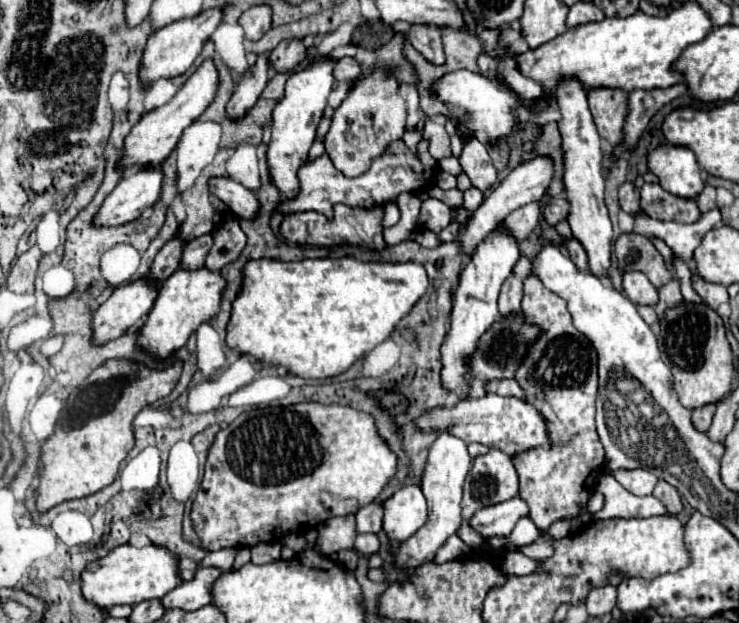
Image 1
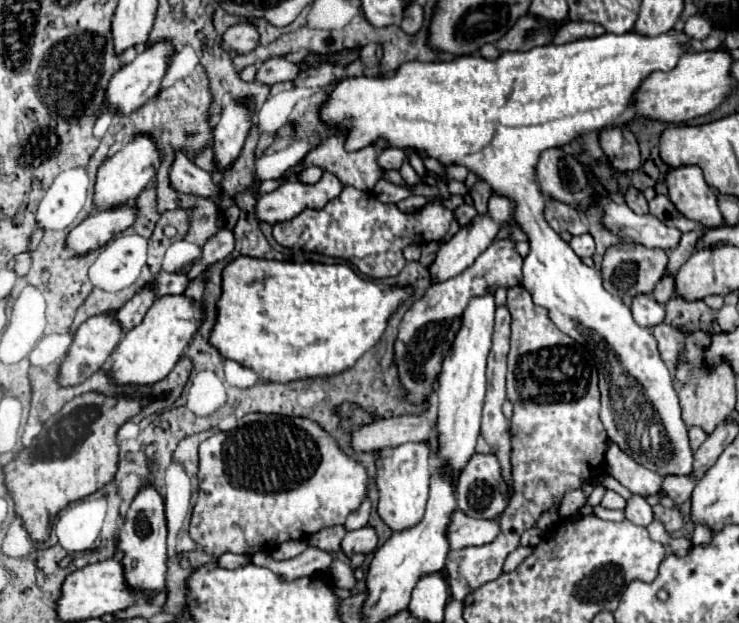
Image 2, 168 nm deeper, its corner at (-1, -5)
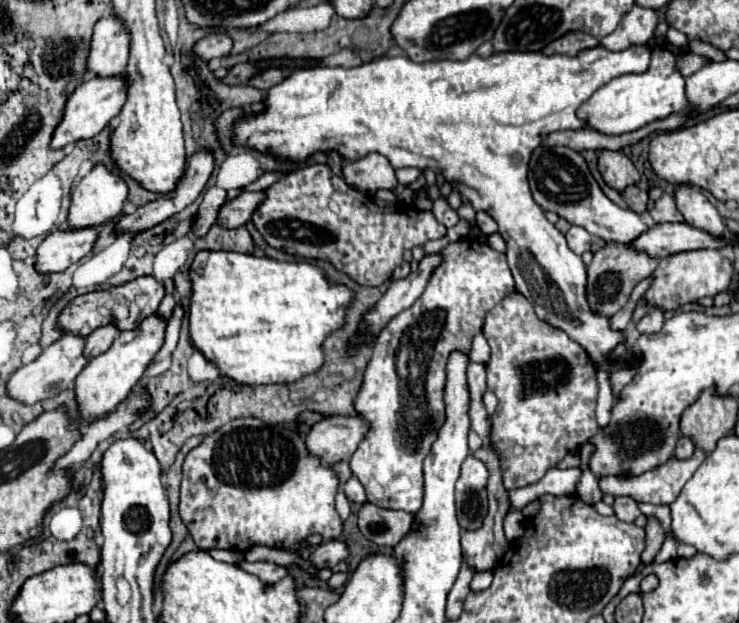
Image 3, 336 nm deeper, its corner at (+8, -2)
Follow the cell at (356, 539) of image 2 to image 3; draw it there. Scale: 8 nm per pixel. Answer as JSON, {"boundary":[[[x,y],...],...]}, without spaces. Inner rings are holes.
{"boundary":[[[332,539],[332,541],[326,541],[326,543],[320,543],[310,559],[312,563],[318,567],[318,569],[324,569],[324,567],[336,567],[340,561],[344,561],[348,557],[348,545],[344,541],[338,541],[338,539]]]}

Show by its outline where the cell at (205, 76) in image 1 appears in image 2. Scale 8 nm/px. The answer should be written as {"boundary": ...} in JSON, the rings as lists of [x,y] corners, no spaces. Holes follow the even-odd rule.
{"boundary":[[[135,136],[133,140],[129,140],[121,152],[105,160],[101,168],[97,170],[95,196],[93,196],[95,208],[97,210],[119,208],[119,206],[135,202],[135,198],[143,192],[147,182],[155,176],[157,166],[159,166],[159,152],[155,150],[155,144],[149,136]]]}

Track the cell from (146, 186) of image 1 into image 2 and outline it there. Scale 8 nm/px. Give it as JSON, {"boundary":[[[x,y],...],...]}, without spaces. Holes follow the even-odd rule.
{"boundary":[[[133,204],[95,212],[67,234],[65,244],[77,256],[85,256],[93,250],[103,248],[109,240],[113,240],[123,230],[127,230],[135,222],[135,218],[137,218],[137,210]]]}

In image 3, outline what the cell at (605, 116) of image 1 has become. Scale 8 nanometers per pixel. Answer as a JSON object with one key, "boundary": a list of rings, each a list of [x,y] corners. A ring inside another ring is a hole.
{"boundary":[[[602,149],[598,155],[598,169],[604,181],[616,191],[622,191],[626,185],[636,185],[640,179],[636,167],[622,151]]]}

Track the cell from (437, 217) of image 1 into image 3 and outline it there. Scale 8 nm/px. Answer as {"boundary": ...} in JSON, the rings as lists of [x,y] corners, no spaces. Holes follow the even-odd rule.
{"boundary":[[[318,163],[282,175],[280,181],[266,191],[266,201],[256,209],[252,221],[268,245],[306,259],[330,261],[336,269],[348,273],[354,281],[368,287],[382,285],[392,277],[394,267],[402,263],[404,249],[412,249],[414,245],[424,245],[430,239],[440,239],[446,235],[446,227],[436,221],[432,211],[420,211],[414,207],[400,207],[390,211],[382,209],[372,199],[368,199],[366,193],[336,177],[328,165]]]}

